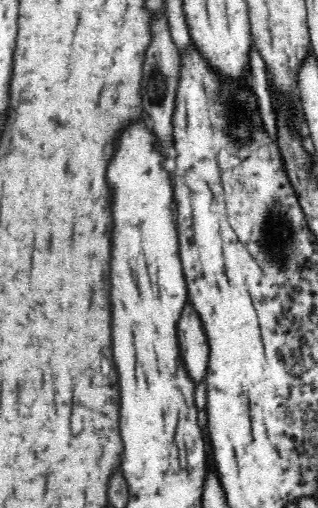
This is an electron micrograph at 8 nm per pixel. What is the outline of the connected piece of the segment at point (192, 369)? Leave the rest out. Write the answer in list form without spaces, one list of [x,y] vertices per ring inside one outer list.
[[[189,300],[180,312],[177,333],[186,372],[194,380],[194,385],[198,385],[205,380],[207,373],[209,346],[199,314]]]

